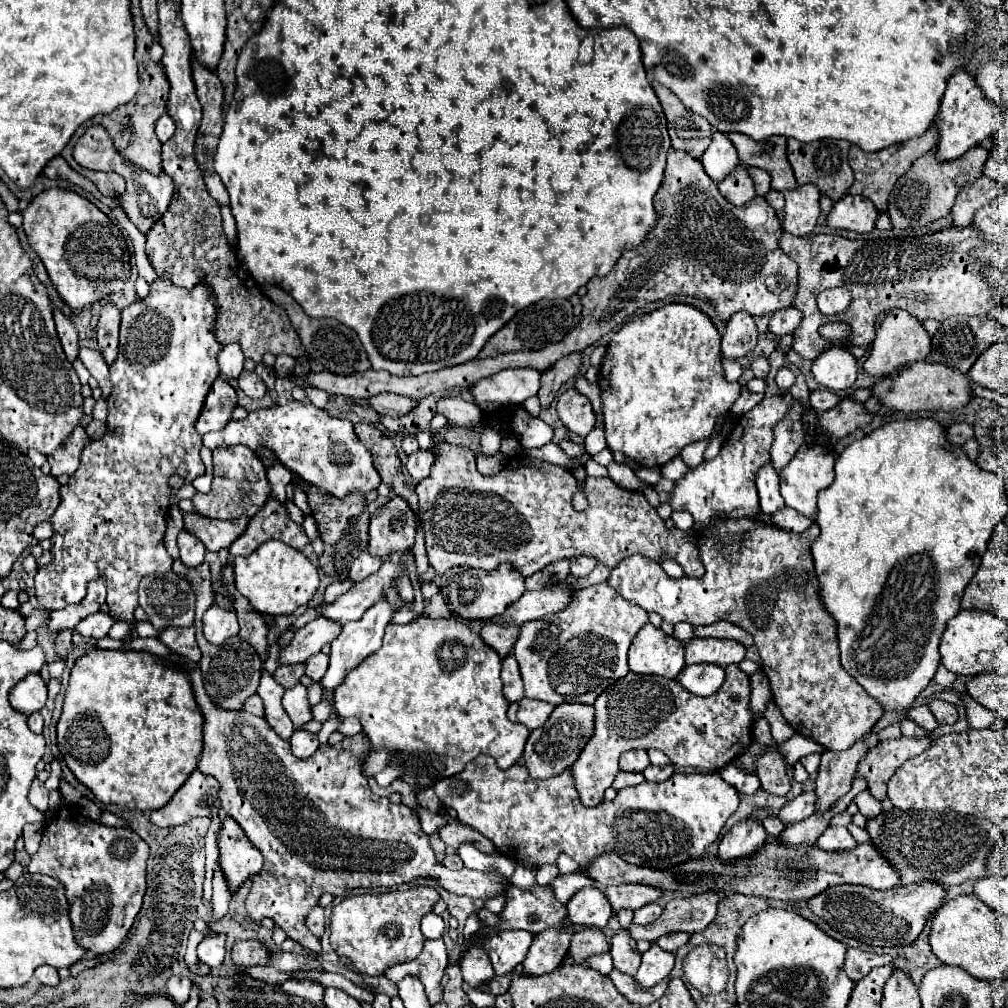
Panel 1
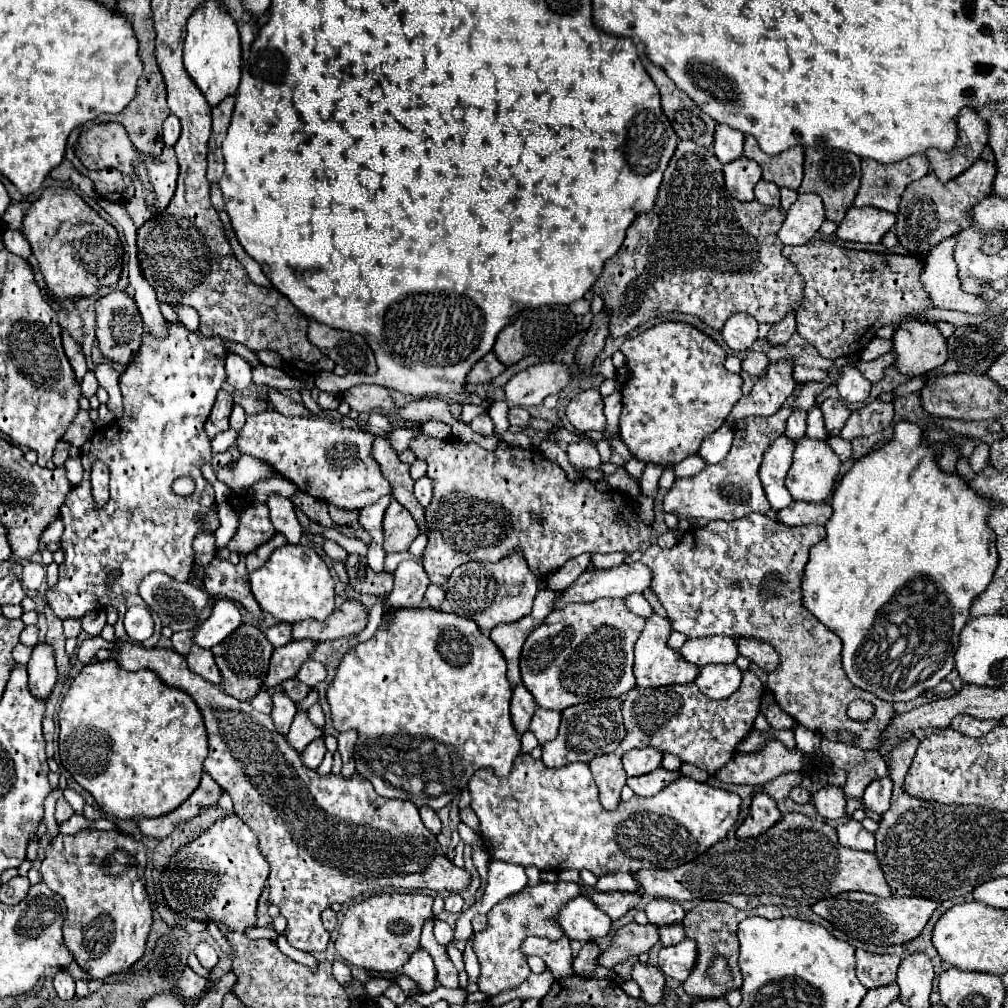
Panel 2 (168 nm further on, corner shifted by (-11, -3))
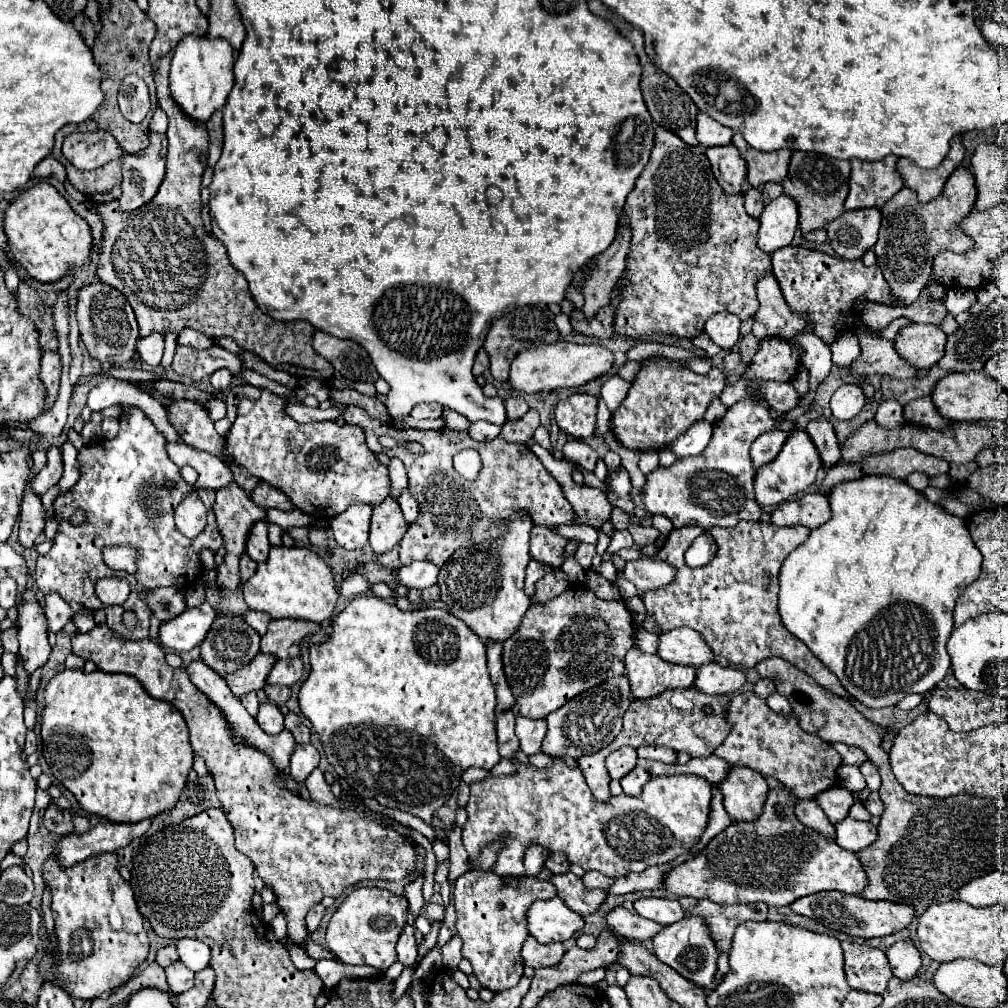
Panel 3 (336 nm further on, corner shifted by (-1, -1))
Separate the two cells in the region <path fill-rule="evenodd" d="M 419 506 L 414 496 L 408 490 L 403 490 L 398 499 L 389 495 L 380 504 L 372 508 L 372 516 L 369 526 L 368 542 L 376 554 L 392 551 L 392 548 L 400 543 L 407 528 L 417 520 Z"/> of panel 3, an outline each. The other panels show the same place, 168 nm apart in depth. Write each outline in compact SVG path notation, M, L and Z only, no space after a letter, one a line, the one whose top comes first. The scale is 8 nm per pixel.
M403 490L397 502L400 505L404 521L411 525L417 520L419 514L419 506L414 496L408 490Z
M390 497L372 508L368 542L376 554L392 551L409 524L404 521L397 499Z

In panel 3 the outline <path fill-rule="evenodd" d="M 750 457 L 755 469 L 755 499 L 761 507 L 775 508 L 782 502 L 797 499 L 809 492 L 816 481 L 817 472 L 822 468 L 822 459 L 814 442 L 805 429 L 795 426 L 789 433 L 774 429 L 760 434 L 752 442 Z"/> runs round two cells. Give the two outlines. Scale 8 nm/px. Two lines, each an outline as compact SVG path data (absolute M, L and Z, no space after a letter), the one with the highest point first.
M794 426L776 459L764 464L764 467L755 469L754 490L757 504L761 507L775 508L782 502L801 497L803 493L809 492L820 468L822 468L822 459L814 442L805 429Z
M779 429L760 434L760 436L752 442L750 450L750 457L754 469L764 467L764 464L768 464L768 462L776 459L787 436L787 432L782 432Z

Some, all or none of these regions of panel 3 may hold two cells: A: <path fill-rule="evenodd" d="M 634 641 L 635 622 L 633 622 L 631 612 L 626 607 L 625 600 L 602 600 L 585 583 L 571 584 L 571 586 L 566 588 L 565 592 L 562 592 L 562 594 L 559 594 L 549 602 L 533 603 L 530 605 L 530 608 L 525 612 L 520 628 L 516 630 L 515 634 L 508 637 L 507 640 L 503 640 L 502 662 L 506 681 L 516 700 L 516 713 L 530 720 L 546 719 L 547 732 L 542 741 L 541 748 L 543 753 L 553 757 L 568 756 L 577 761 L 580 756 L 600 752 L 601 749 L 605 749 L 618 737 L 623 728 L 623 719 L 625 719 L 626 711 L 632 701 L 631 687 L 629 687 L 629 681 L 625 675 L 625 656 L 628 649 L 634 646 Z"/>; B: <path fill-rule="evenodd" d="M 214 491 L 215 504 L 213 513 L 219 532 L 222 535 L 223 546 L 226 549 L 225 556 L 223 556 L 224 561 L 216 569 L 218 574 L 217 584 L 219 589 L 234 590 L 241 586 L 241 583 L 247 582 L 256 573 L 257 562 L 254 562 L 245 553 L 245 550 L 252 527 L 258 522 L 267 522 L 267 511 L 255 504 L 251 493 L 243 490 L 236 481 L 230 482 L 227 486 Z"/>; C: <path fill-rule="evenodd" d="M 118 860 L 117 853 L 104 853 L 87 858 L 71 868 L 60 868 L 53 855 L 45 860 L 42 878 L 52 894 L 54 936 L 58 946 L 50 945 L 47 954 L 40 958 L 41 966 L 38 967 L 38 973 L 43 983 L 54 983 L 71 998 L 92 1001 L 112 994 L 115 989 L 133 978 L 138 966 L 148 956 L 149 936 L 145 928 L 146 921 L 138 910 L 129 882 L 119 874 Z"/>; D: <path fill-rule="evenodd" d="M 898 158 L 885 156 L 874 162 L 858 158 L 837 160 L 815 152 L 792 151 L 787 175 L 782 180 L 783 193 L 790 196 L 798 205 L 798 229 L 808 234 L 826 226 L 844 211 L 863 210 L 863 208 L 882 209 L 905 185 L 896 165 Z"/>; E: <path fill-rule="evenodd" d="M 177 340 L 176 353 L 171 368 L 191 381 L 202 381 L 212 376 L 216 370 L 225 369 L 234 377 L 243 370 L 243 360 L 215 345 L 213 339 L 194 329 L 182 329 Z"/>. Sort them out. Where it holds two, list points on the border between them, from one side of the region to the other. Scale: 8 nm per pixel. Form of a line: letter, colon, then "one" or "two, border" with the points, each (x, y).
A: two, border (624, 675), (607, 677), (602, 682), (581, 691), (545, 718)
B: two, border (244, 552), (239, 557), (238, 563), (238, 574), (241, 582)
C: one
D: two, border (849, 160), (848, 193), (843, 204), (845, 210)
E: two, border (178, 344), (190, 345), (196, 348), (214, 345)

